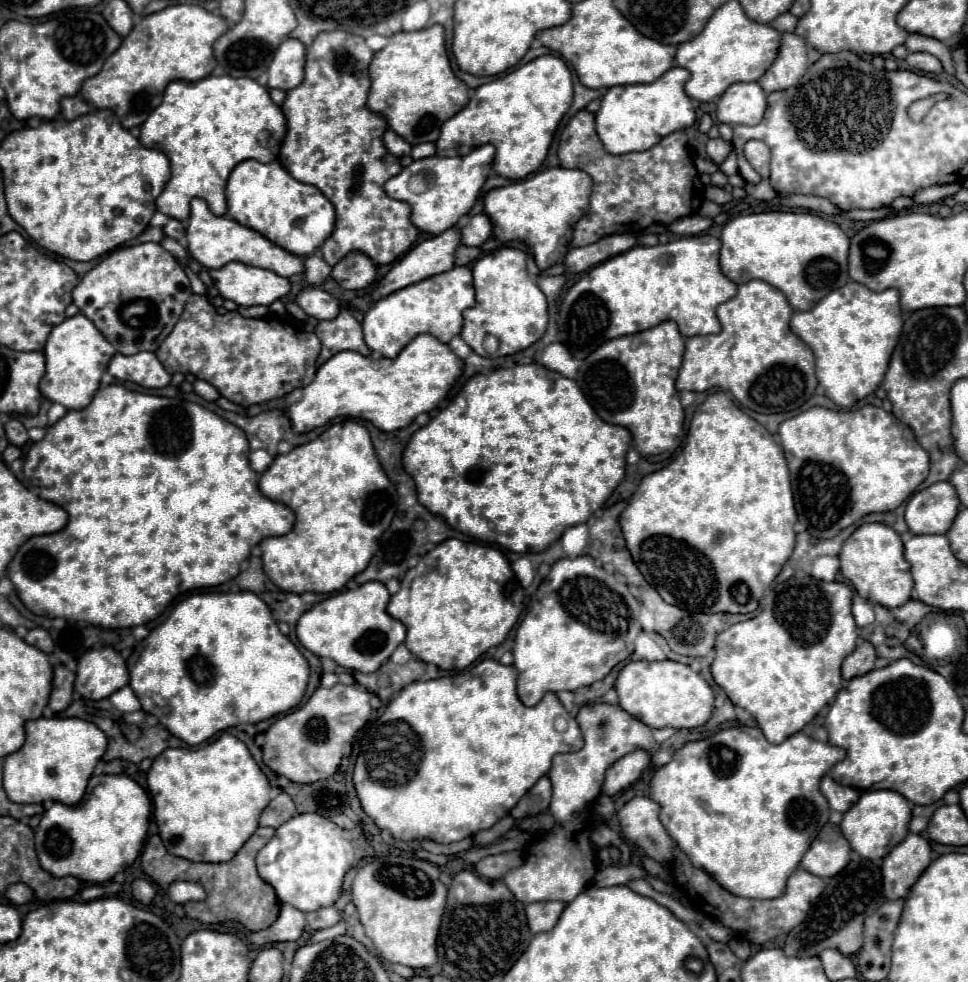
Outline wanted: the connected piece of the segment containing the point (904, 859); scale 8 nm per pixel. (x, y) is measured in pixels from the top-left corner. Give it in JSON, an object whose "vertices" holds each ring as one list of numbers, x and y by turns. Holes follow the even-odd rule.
{"vertices":[[909,833,881,865,883,875,883,897,903,899,911,885,919,879,925,867,931,863,931,847,925,837],[907,891,907,893,905,893]]}

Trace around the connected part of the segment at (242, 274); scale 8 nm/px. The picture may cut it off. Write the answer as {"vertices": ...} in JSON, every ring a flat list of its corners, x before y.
{"vertices":[[227,263,225,267,209,273,221,291,221,297,231,299,243,307,269,307,273,301,285,297,291,291,287,277,243,263]]}

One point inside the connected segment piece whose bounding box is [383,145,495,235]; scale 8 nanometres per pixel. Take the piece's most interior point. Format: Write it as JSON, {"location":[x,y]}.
{"location":[440,191]}

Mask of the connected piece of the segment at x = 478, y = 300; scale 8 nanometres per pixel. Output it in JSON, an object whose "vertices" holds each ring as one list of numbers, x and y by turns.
{"vertices":[[501,247,493,253,483,255,473,263,473,287,475,287,475,305,463,311,463,341,481,357,495,359,503,355,519,353,539,341,547,327,547,301,543,291,527,273,525,253,519,247]]}

